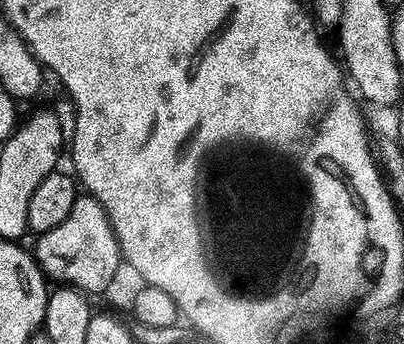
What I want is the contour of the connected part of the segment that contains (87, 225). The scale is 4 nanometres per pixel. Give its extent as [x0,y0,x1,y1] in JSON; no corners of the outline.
[34,194,122,296]

